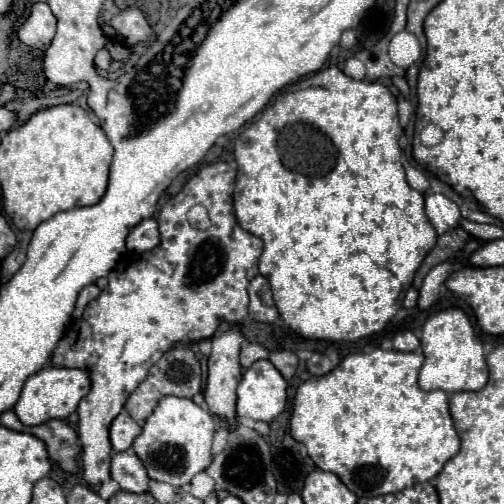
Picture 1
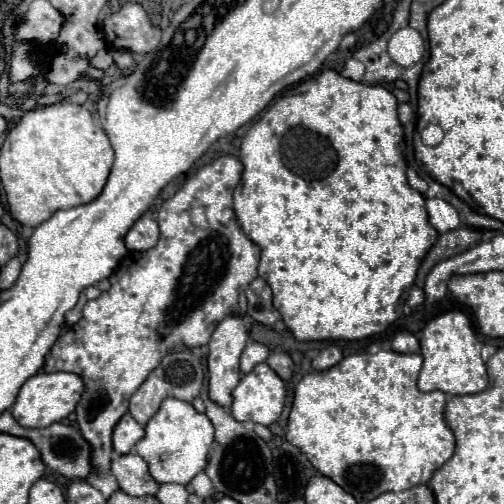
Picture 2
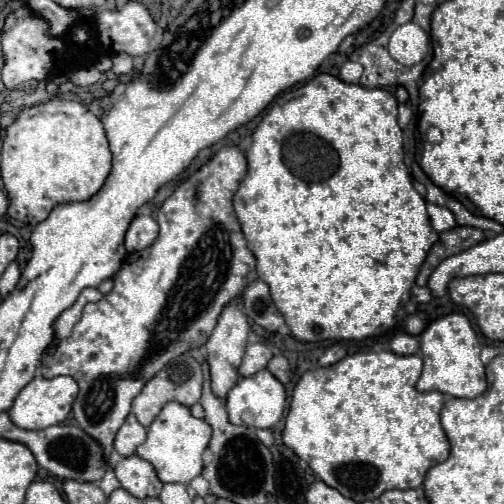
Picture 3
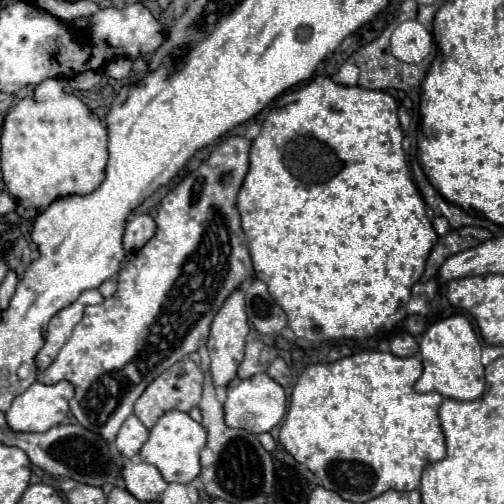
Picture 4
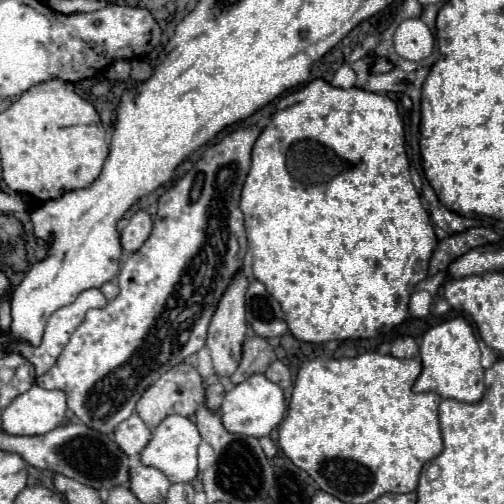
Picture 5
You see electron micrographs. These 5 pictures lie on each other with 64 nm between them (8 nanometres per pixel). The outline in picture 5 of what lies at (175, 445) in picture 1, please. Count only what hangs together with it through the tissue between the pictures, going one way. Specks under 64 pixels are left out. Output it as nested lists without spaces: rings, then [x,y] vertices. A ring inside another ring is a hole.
[[[168,416],[160,422],[160,426],[154,430],[154,436],[152,440],[148,442],[148,446],[142,450],[142,464],[144,466],[152,466],[152,468],[158,468],[160,472],[166,474],[166,478],[170,482],[192,482],[198,474],[198,460],[196,460],[196,454],[198,454],[198,444],[200,444],[200,432],[196,428],[196,424],[192,424],[188,418],[184,416]]]

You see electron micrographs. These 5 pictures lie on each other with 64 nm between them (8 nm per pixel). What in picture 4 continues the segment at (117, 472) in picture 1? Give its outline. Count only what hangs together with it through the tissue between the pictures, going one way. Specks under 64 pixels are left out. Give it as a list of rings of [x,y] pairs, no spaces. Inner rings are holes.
[[[128,462],[122,470],[122,478],[128,492],[144,502],[160,500],[168,486],[168,482],[160,476],[160,470],[146,462]]]

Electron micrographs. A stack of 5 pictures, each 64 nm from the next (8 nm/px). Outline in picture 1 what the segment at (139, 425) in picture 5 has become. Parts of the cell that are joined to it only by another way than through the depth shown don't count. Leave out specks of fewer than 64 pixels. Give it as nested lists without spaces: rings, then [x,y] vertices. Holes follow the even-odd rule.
[[[122,410],[116,416],[116,420],[112,422],[112,426],[110,426],[110,442],[112,442],[112,448],[116,452],[126,452],[132,446],[134,438],[140,432],[142,432],[142,428],[128,416],[126,410]]]

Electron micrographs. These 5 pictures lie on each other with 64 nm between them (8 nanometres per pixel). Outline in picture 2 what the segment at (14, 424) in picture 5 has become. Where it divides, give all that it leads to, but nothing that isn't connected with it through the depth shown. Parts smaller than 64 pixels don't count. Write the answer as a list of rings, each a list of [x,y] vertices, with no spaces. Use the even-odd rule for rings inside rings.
[[[68,372],[36,374],[28,378],[20,388],[18,398],[12,406],[12,416],[24,428],[44,428],[48,424],[64,420],[70,412],[74,412],[82,392],[84,392],[84,382],[76,374],[68,374]]]

